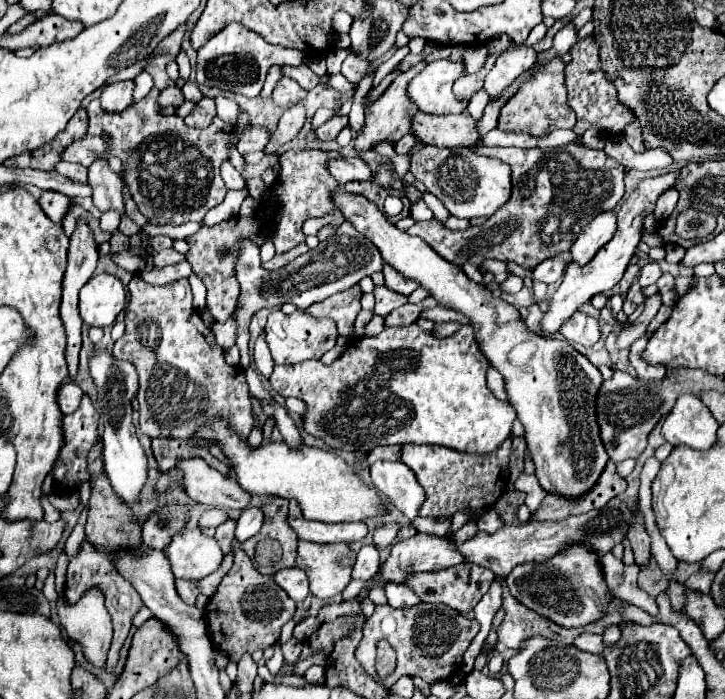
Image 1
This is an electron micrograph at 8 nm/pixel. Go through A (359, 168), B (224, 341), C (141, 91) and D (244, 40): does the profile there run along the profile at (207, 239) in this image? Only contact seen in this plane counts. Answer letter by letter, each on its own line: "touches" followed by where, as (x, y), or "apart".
A: touches (328, 172)
B: touches (223, 321)
C: apart
D: apart

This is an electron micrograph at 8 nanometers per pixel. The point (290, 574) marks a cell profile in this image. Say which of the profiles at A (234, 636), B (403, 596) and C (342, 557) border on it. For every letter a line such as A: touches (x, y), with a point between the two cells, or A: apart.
A: touches (283, 589)
B: apart
C: touches (306, 575)

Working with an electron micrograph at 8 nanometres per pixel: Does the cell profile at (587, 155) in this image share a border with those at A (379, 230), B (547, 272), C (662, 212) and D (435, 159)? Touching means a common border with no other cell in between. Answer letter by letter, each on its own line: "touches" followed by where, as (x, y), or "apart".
A: touches (433, 249)
B: touches (545, 259)
C: apart
D: touches (511, 177)

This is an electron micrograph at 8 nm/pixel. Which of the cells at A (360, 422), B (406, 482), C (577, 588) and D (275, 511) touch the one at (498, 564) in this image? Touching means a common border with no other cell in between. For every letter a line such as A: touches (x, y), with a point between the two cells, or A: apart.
A: apart
B: apart
C: touches (555, 553)
D: apart

